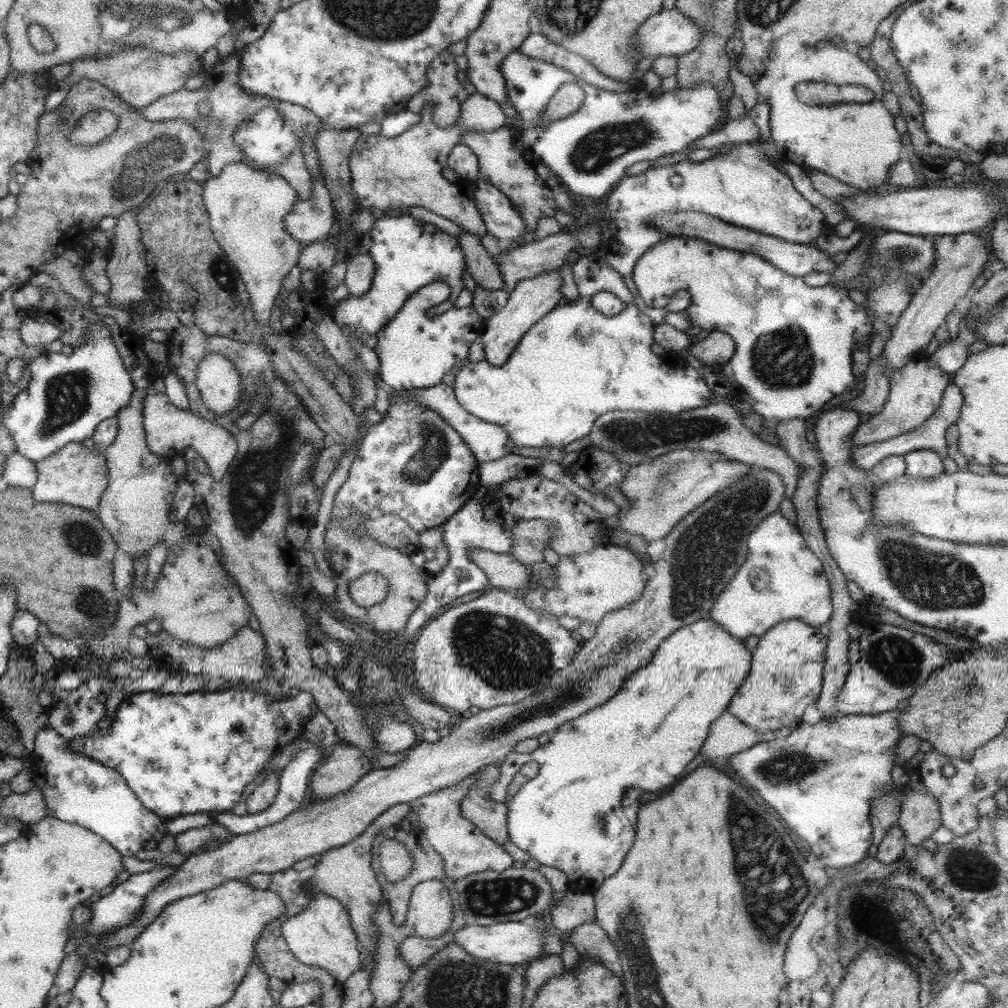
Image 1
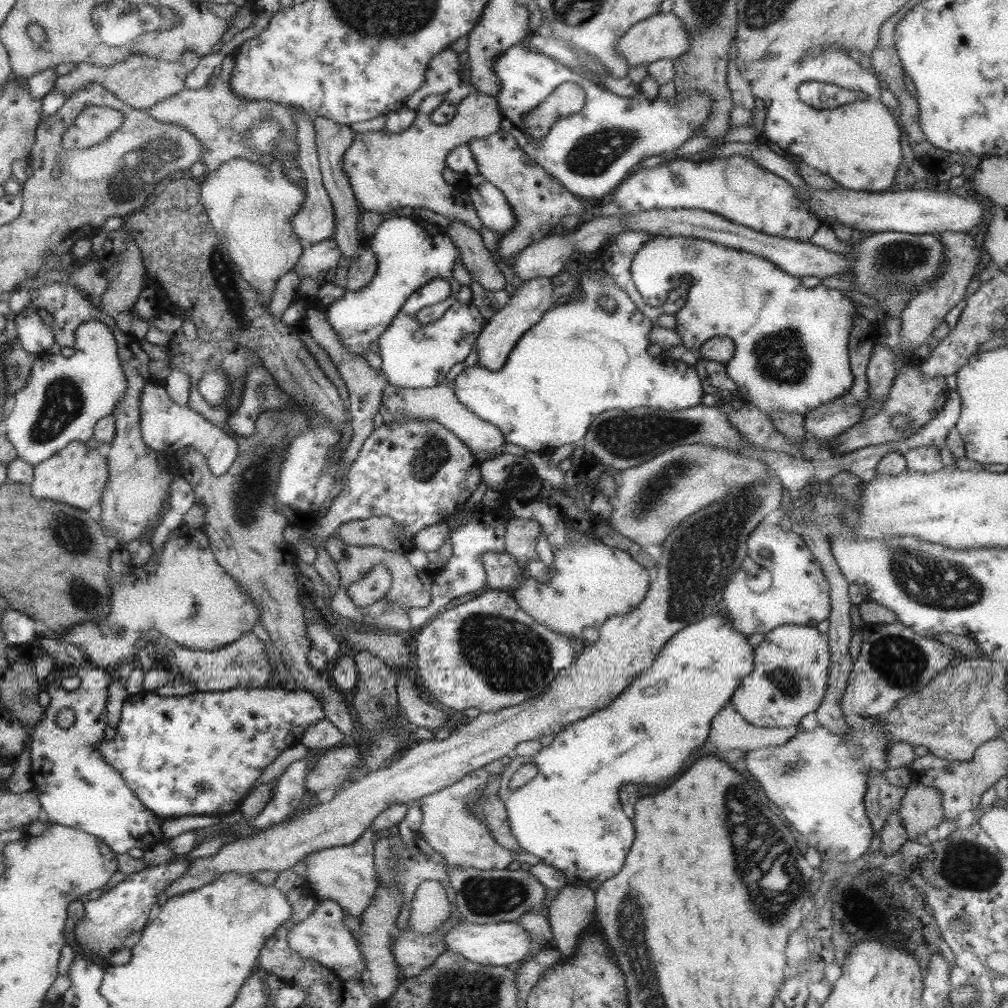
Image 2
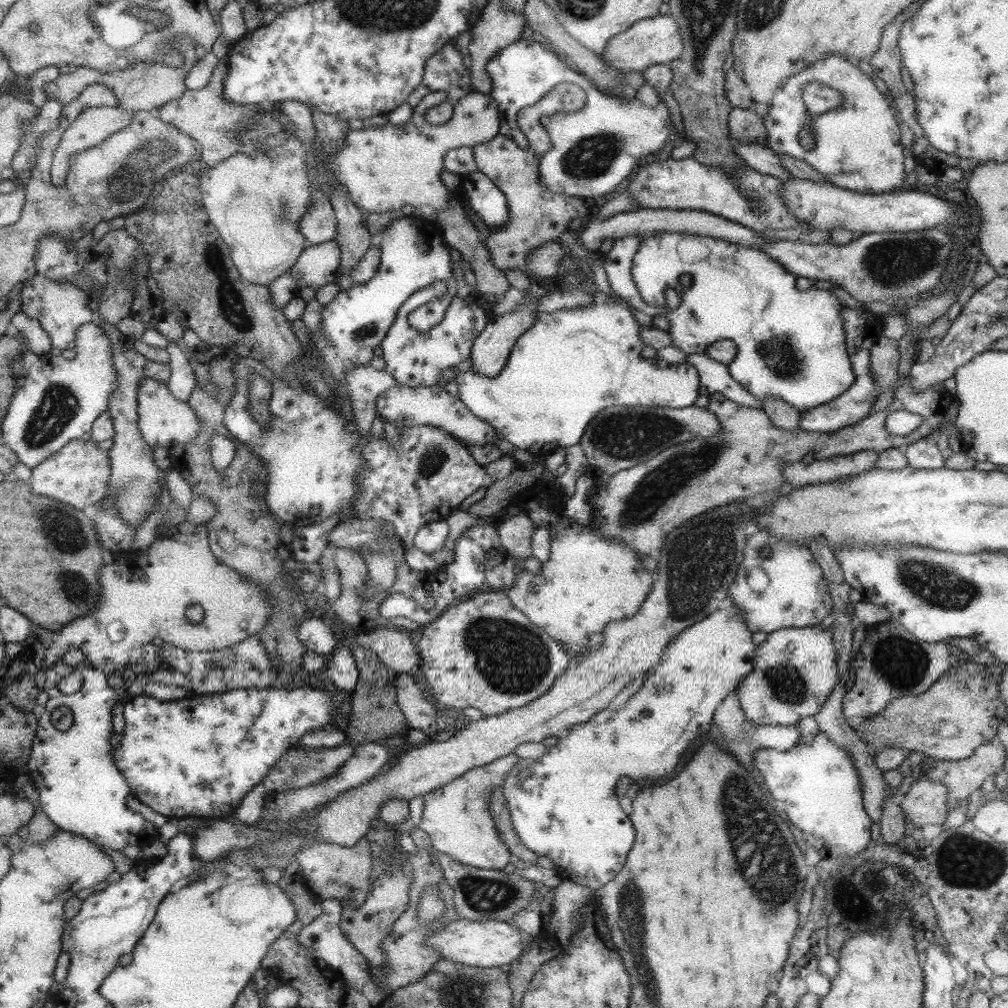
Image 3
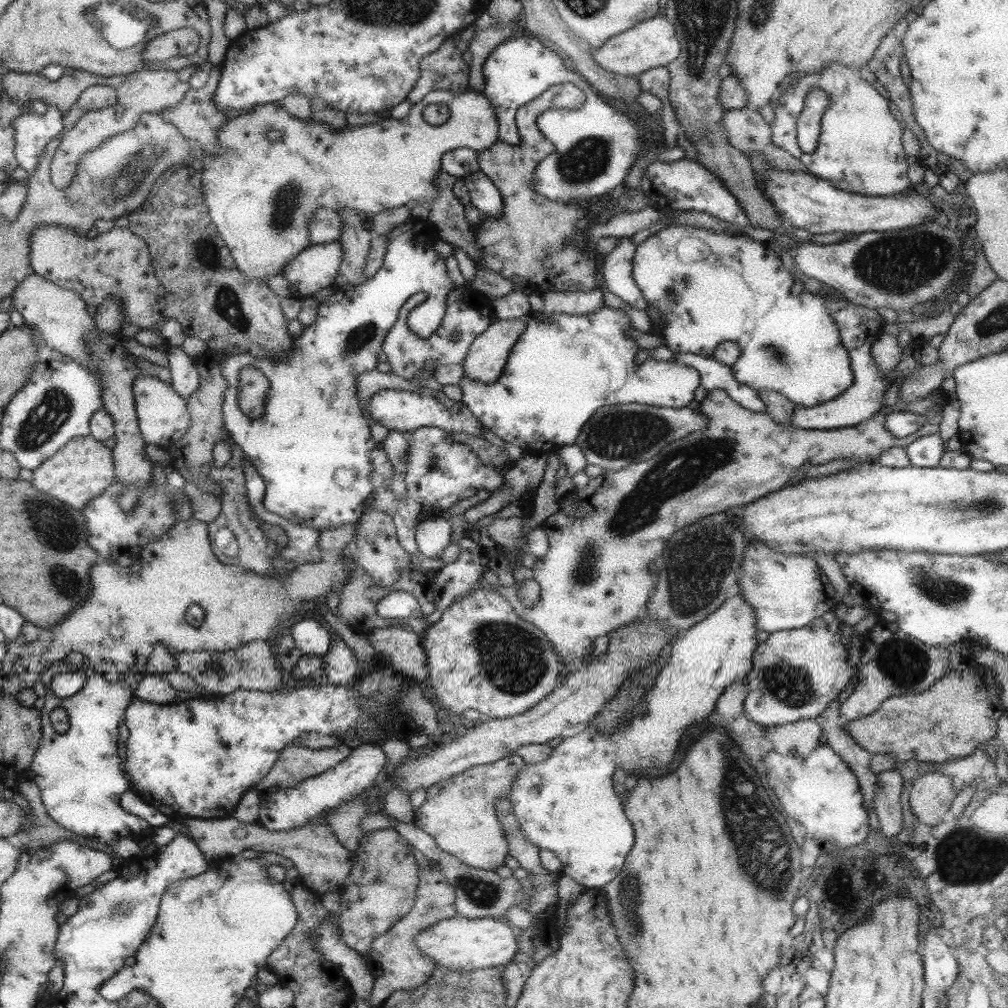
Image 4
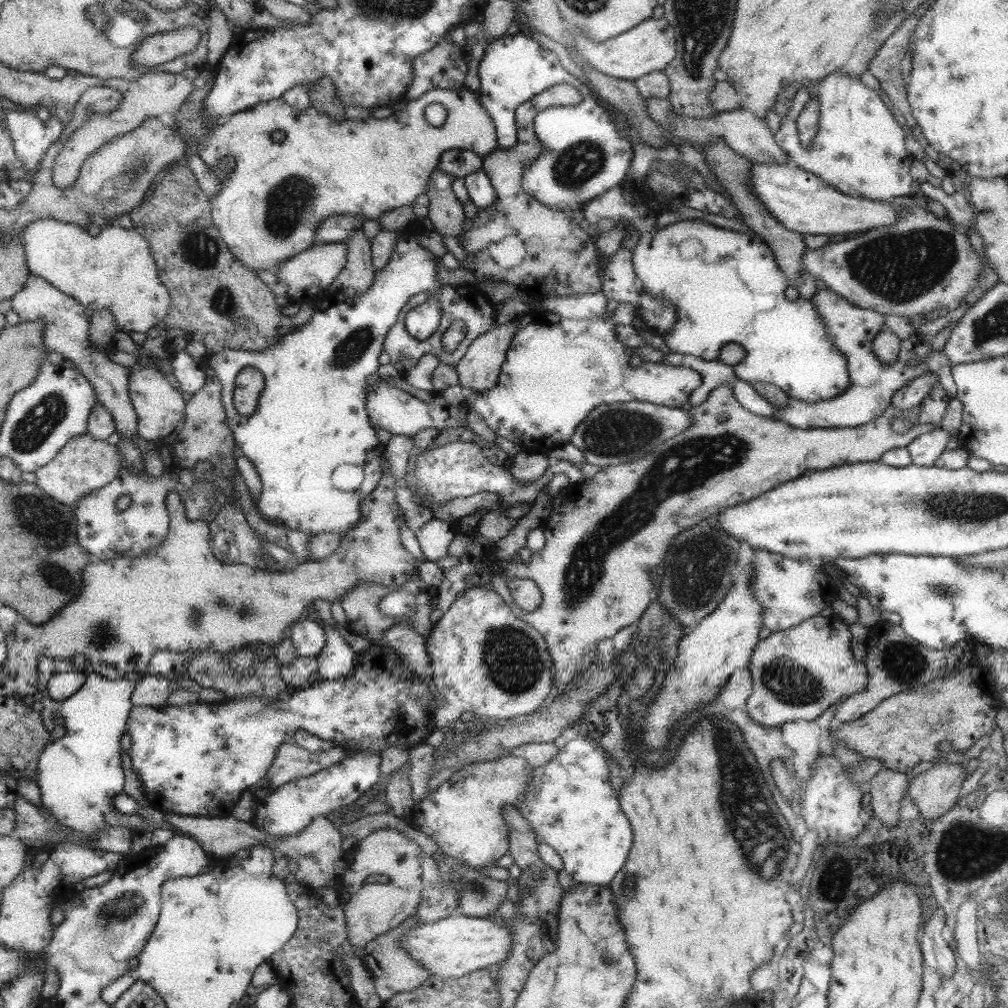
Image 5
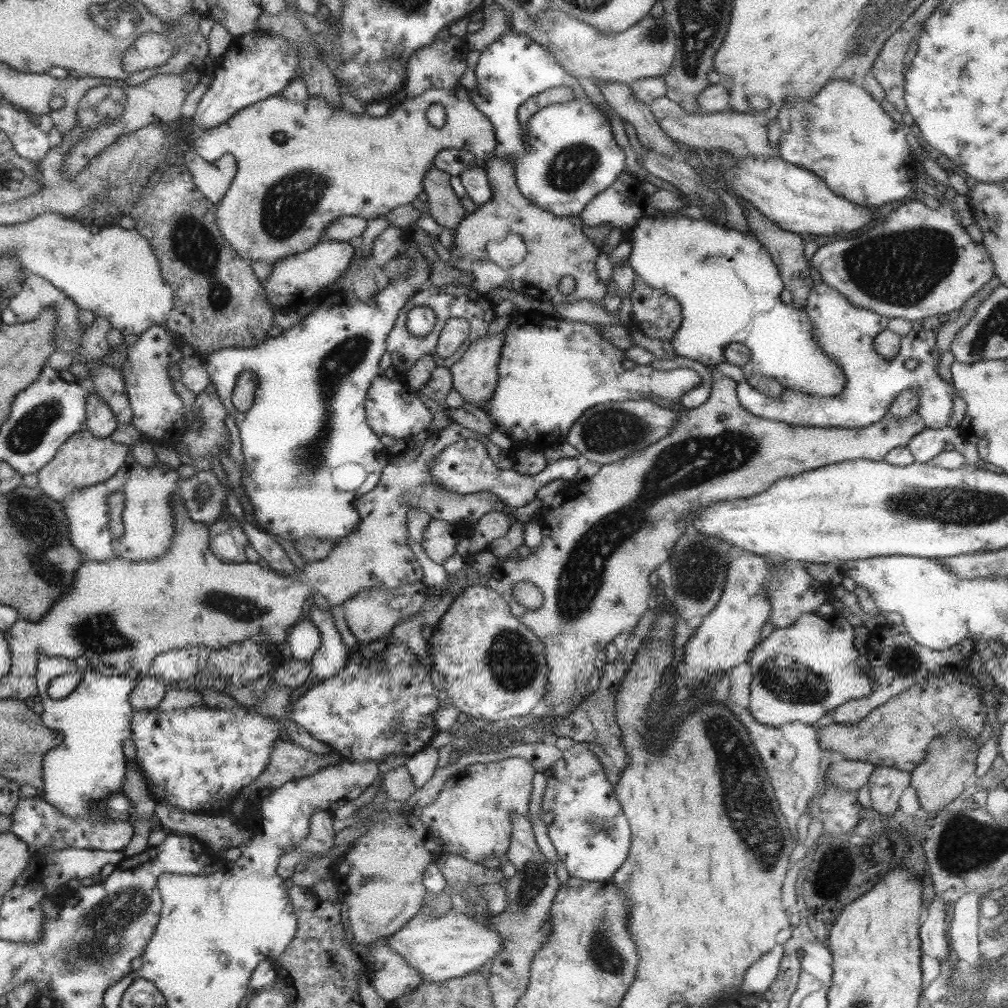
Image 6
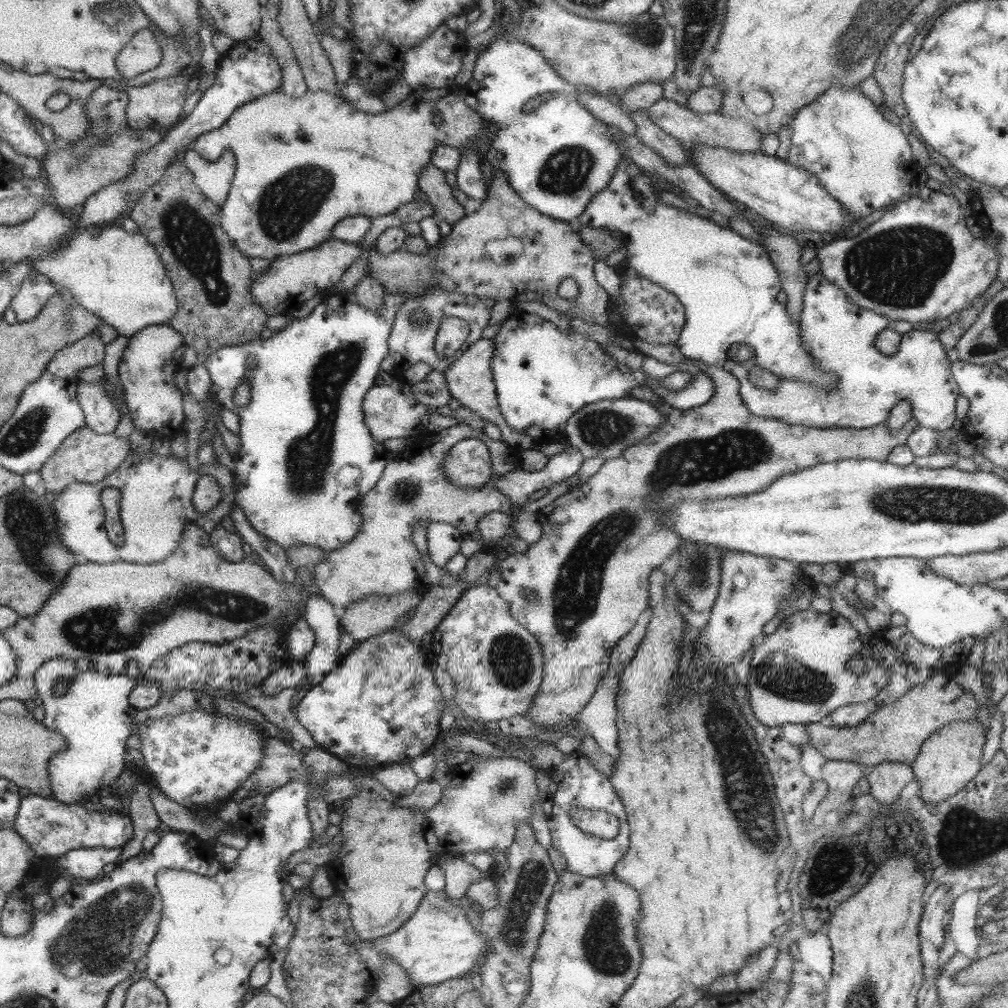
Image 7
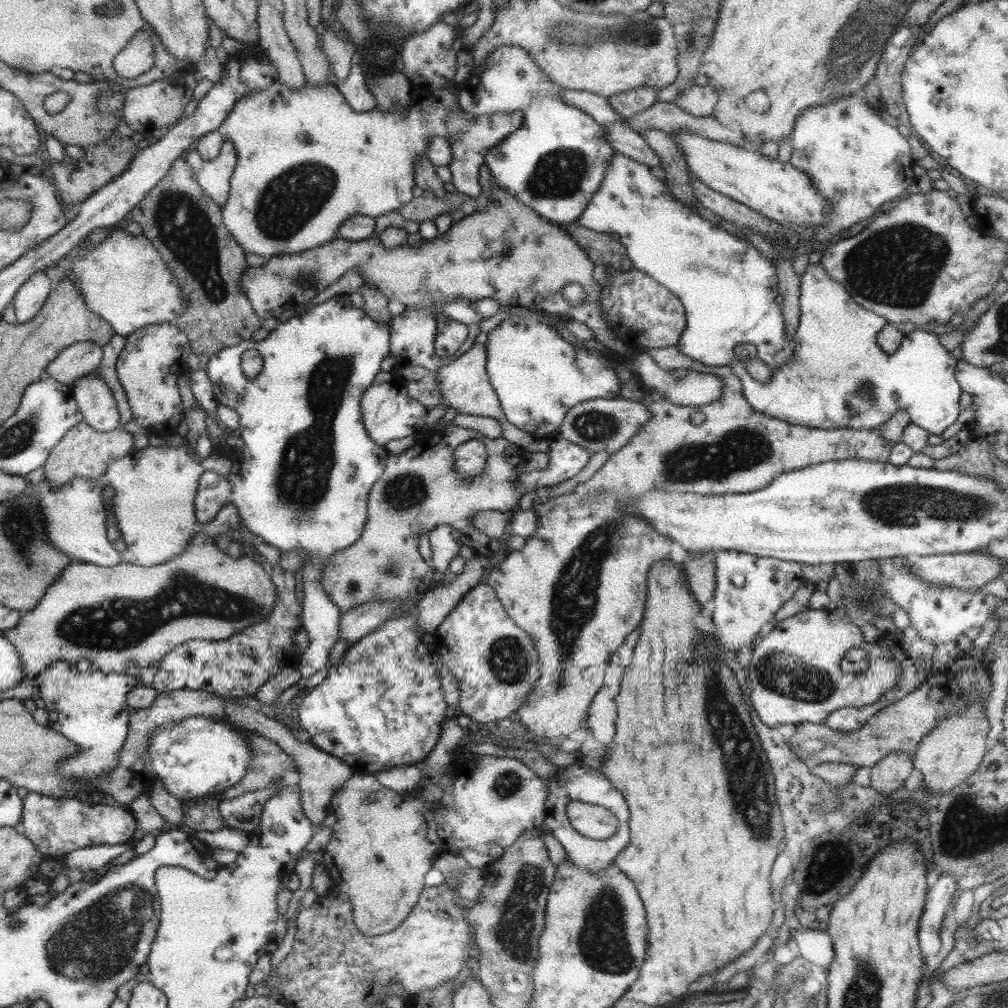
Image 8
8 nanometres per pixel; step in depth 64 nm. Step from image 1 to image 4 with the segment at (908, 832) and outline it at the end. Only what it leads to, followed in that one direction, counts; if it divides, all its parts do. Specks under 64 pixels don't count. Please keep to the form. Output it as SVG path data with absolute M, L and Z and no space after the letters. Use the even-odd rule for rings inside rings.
M925 773L912 781L911 787L908 804L920 822L936 825L950 815L950 806L957 794L950 776Z

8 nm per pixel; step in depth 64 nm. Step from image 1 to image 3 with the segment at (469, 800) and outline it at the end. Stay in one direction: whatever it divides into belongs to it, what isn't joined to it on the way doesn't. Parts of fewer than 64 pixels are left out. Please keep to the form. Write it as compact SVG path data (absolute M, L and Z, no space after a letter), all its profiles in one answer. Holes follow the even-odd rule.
M500 785L494 786L490 797L488 797L488 812L490 812L490 818L496 826L496 832L498 832L500 840L507 846L510 854L514 855L516 859L523 860L527 865L536 864L538 856L522 844L522 840L518 838L518 834L514 830L510 808L508 808L506 798L503 798Z

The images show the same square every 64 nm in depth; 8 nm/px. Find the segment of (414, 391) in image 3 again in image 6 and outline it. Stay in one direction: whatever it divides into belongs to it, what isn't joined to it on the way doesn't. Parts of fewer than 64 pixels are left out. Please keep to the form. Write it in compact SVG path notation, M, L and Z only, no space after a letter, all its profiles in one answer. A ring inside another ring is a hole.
M383 374L373 378L368 389L366 402L366 422L378 437L386 434L394 438L412 437L420 431L427 430L434 420L434 414L420 401L416 394L409 391L403 379L390 379Z

